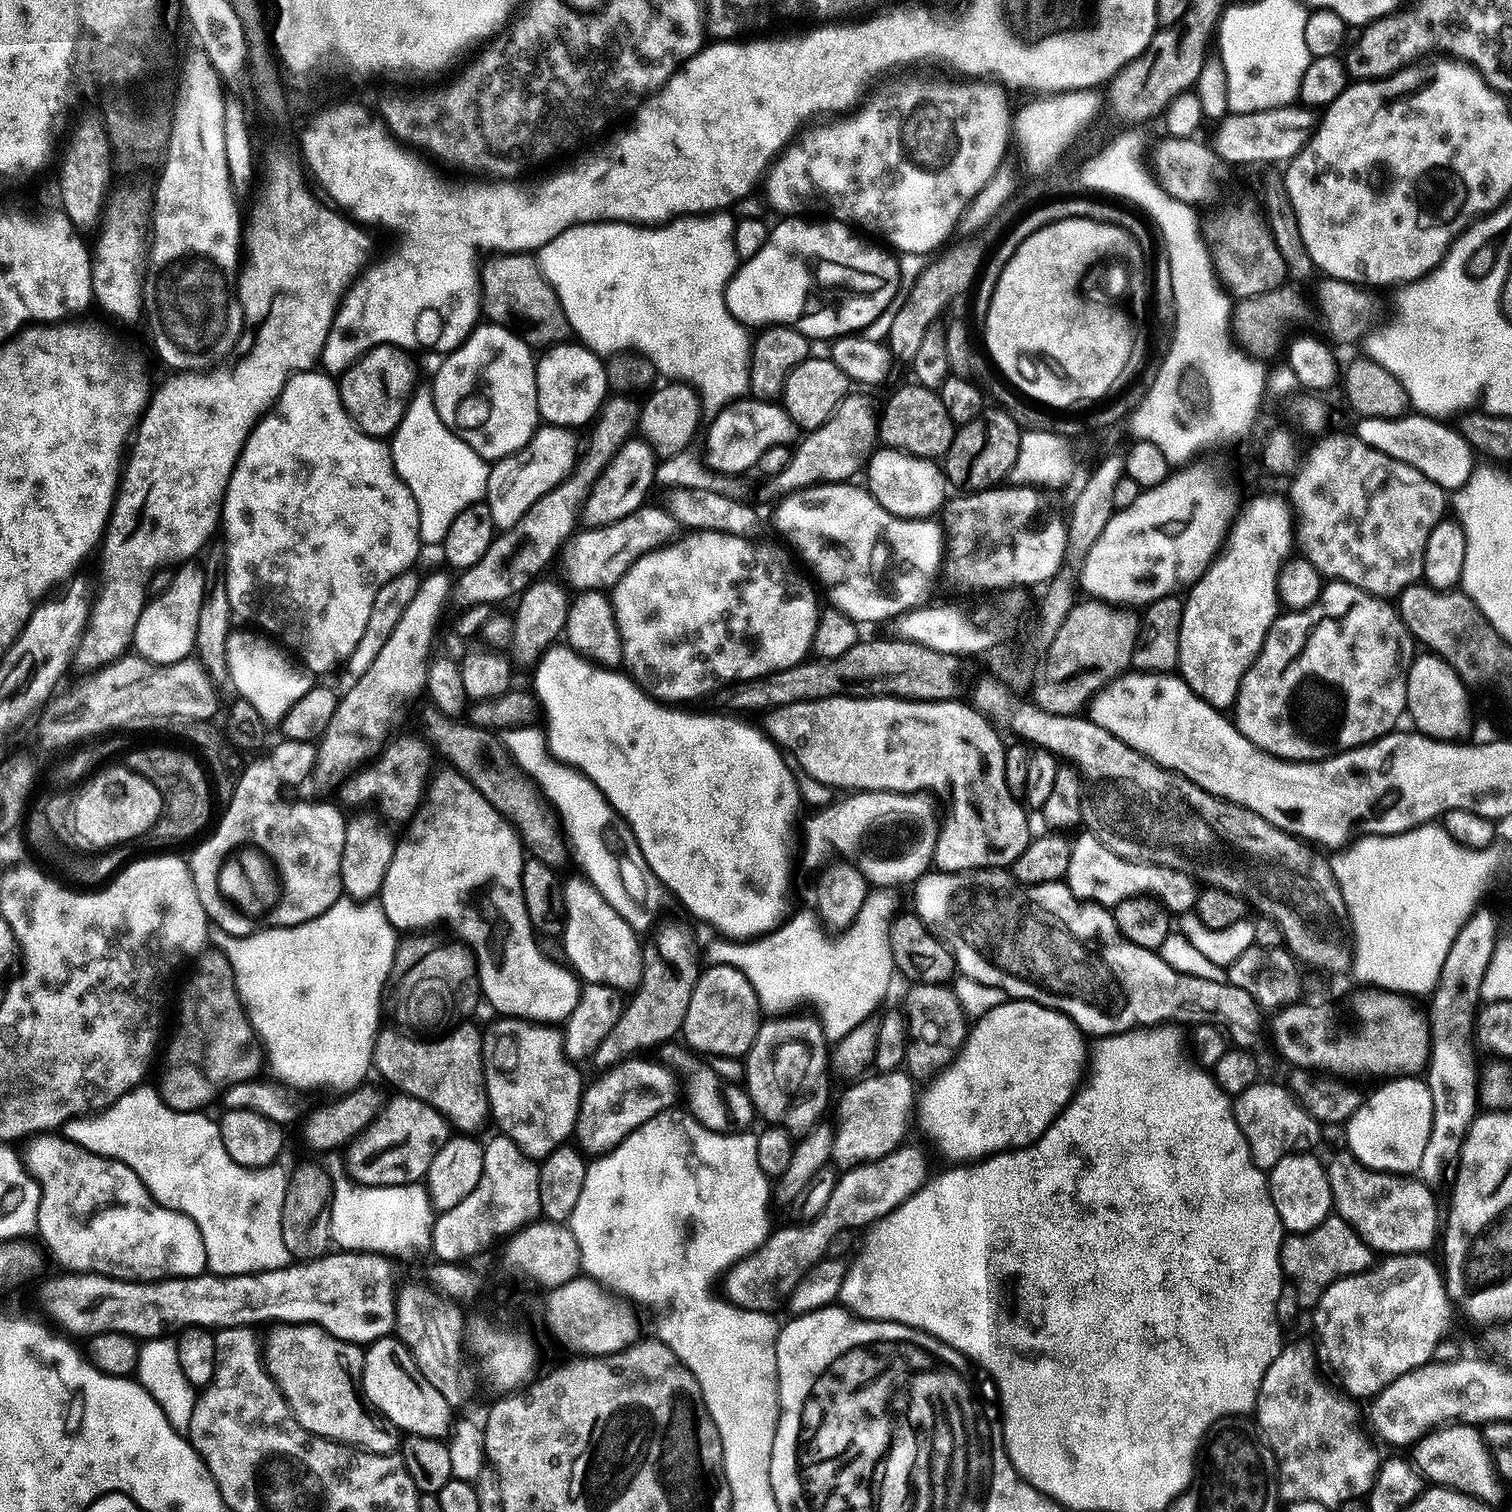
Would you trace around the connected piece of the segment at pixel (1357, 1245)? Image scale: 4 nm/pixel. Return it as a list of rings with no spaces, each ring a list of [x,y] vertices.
[[[1329,1214],[1309,1232],[1285,1235],[1284,1244],[1280,1247],[1280,1265],[1284,1267],[1285,1277],[1295,1287],[1299,1307],[1305,1310],[1315,1308],[1320,1295],[1335,1280],[1357,1276],[1359,1272],[1371,1269],[1374,1264],[1372,1259],[1374,1253],[1367,1242],[1338,1214]]]

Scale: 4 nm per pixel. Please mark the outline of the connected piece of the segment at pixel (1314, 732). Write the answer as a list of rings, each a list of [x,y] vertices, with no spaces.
[[[1328,580],[1320,591],[1320,599],[1311,607],[1302,612],[1288,610],[1277,615],[1272,629],[1268,631],[1268,637],[1258,654],[1258,658],[1248,667],[1248,673],[1245,674],[1240,683],[1234,705],[1236,729],[1262,751],[1268,752],[1272,756],[1279,756],[1281,760],[1299,760],[1301,762],[1325,760],[1327,756],[1335,756],[1338,752],[1347,752],[1350,748],[1359,748],[1361,744],[1371,744],[1379,736],[1386,736],[1393,731],[1399,725],[1396,723],[1399,722],[1400,715],[1403,717],[1408,707],[1406,682],[1408,681],[1408,668],[1414,659],[1414,651],[1412,652],[1414,641],[1407,626],[1402,622],[1399,611],[1393,605],[1391,608],[1388,604],[1391,603],[1387,599],[1371,596],[1366,590],[1353,584],[1347,584],[1345,580]]]

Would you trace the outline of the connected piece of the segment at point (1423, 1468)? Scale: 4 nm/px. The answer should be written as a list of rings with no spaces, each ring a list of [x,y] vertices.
[[[1455,1422],[1437,1426],[1420,1437],[1411,1452],[1410,1460],[1416,1471],[1425,1481],[1433,1485],[1465,1492],[1466,1495],[1475,1496],[1477,1500],[1493,1506],[1499,1505],[1499,1500],[1504,1496],[1505,1485],[1496,1474],[1496,1468],[1492,1465],[1492,1456],[1484,1444],[1479,1427]]]

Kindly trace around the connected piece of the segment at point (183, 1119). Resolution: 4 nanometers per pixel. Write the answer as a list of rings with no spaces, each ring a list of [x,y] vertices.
[[[141,1086],[132,1089],[122,1098],[118,1098],[112,1103],[112,1107],[104,1109],[103,1112],[95,1115],[93,1118],[77,1118],[70,1120],[63,1125],[62,1135],[66,1140],[73,1140],[78,1146],[90,1150],[99,1156],[109,1156],[111,1160],[122,1162],[138,1174],[138,1178],[145,1184],[152,1197],[163,1208],[169,1208],[175,1212],[180,1212],[188,1216],[194,1222],[194,1226],[200,1232],[200,1237],[206,1250],[208,1259],[207,1271],[213,1276],[249,1276],[252,1272],[270,1272],[279,1268],[286,1268],[290,1263],[290,1257],[286,1250],[286,1242],[282,1242],[282,1214],[284,1213],[284,1199],[288,1189],[289,1173],[284,1173],[279,1165],[269,1165],[267,1168],[244,1168],[230,1154],[226,1154],[226,1146],[222,1146],[222,1134],[220,1125],[215,1119],[211,1120],[208,1116],[203,1116],[203,1111],[175,1112],[166,1104],[155,1087]]]

